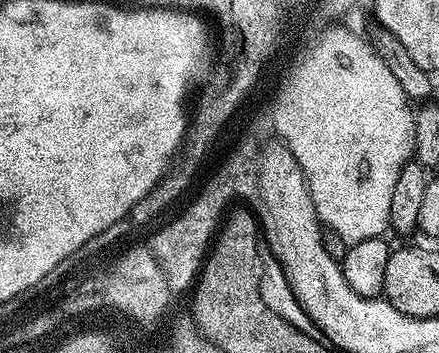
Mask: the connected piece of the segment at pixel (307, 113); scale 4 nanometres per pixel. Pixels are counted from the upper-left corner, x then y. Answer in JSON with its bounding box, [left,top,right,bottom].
[279,29,415,245]

